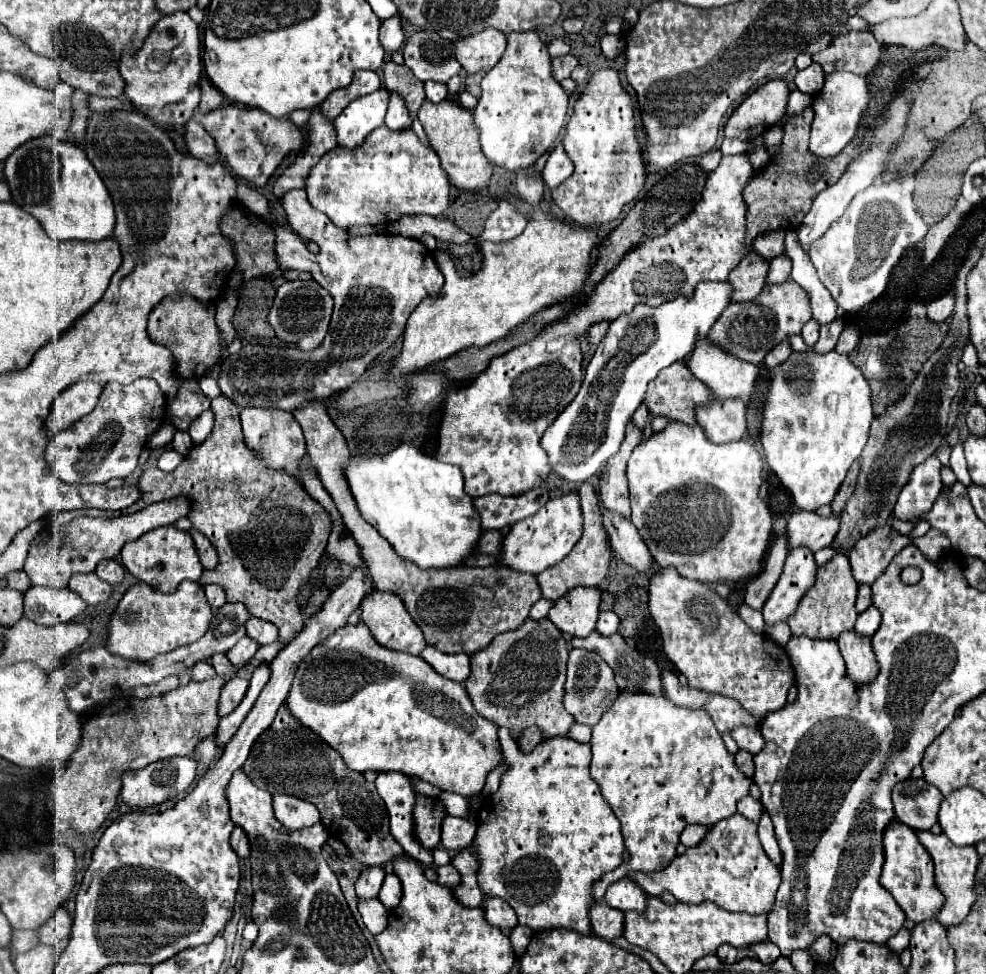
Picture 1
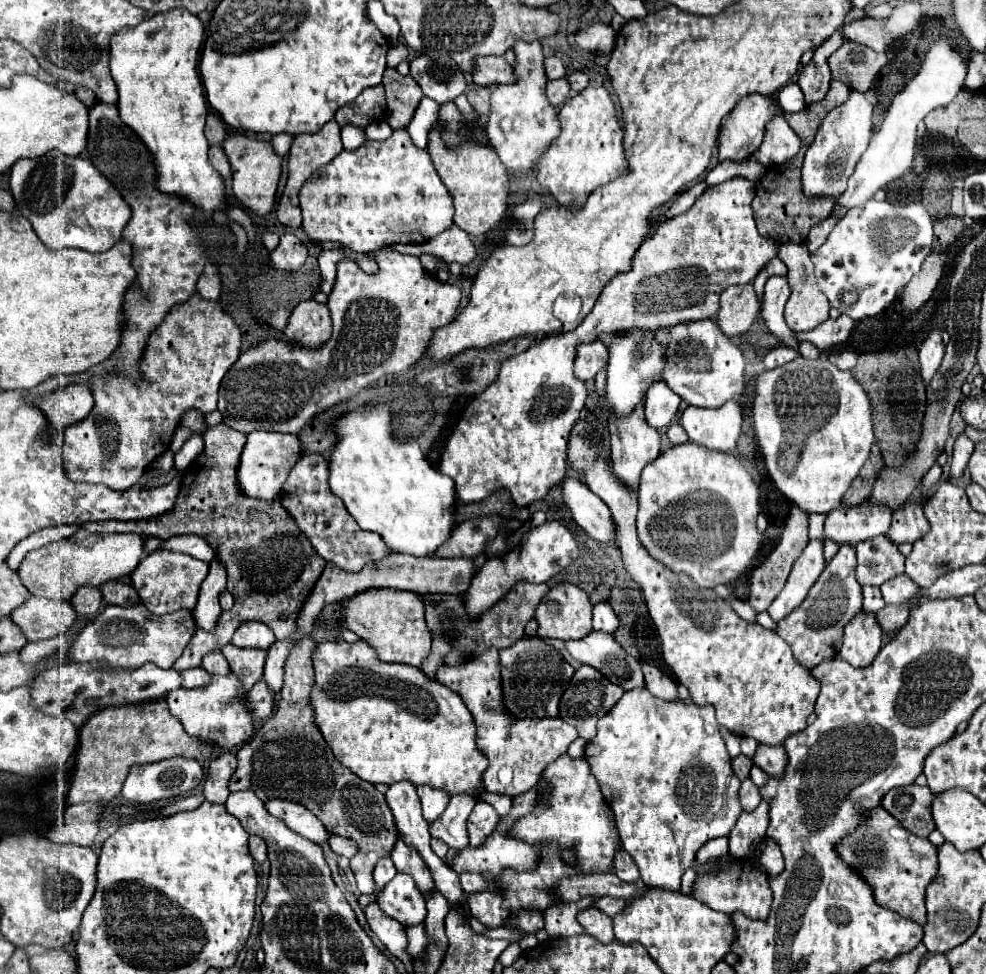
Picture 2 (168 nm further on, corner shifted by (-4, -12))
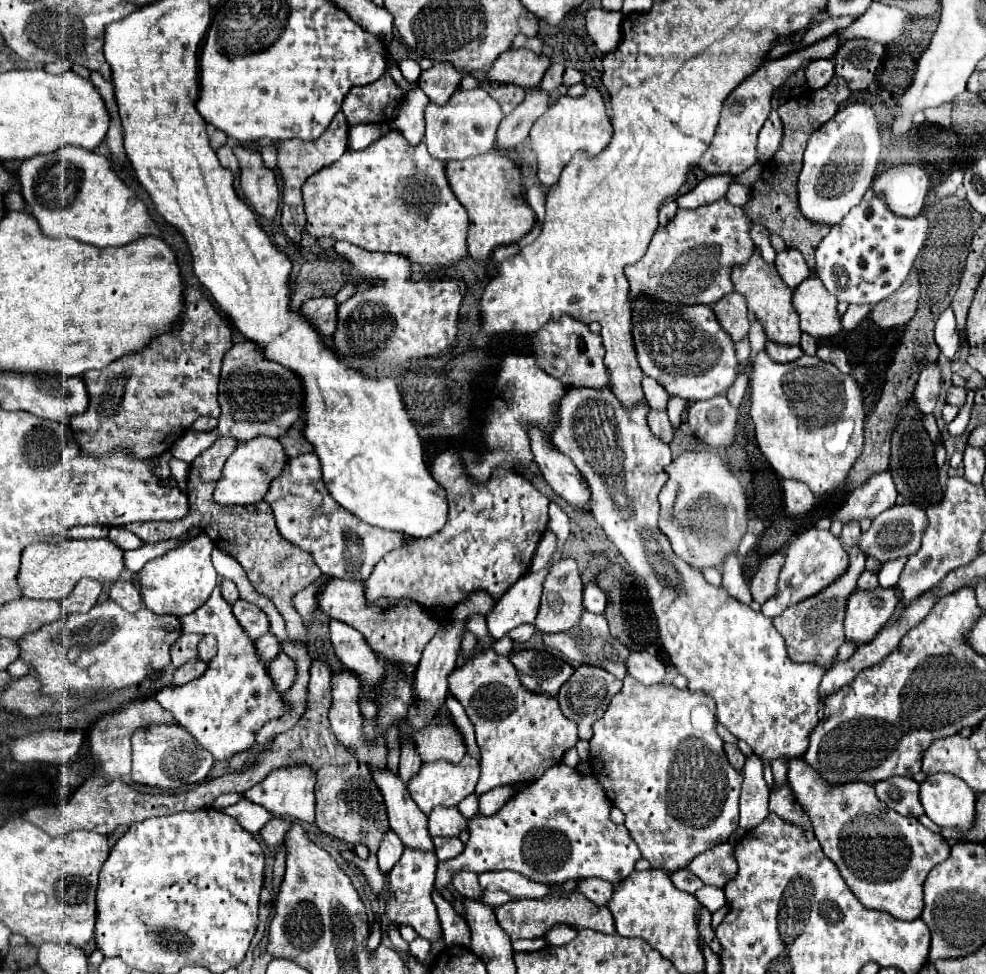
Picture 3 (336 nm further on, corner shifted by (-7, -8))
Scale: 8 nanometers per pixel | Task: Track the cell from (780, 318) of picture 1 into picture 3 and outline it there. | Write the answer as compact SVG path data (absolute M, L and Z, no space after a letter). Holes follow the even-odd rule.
M810 276L792 296L794 308L800 314L800 330L814 338L832 338L842 332L842 318L836 310L836 296L832 296L820 278Z

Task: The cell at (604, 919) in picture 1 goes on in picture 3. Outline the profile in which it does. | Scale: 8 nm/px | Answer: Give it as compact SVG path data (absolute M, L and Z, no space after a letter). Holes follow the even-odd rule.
M578 890L568 892L568 894L552 894L546 898L532 898L532 900L514 900L506 902L502 906L494 908L498 924L504 928L504 932L510 936L510 940L520 940L520 938L542 938L548 930L552 930L556 924L566 924L576 930L598 930L604 934L614 934L614 918L606 906L596 906L594 902L588 902Z

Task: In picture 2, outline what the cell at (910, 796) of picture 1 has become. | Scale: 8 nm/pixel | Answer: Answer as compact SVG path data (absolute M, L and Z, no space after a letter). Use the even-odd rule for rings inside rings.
M903 786L889 790L881 806L895 816L903 828L907 828L911 834L917 834L921 838L927 838L935 830L933 822L933 794L927 786Z

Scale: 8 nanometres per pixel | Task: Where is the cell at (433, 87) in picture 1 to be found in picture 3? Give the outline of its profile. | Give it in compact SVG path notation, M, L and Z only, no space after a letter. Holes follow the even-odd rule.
M414 88L404 96L404 102L400 102L392 116L392 128L398 130L410 146L420 144L424 138L424 108L428 102L428 96L420 88Z

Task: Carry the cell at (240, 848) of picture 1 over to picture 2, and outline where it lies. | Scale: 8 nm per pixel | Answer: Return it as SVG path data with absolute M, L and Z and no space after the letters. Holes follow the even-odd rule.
M249 836L249 852L251 852L251 856L253 856L253 860L257 864L263 864L267 860L265 840L263 838L257 838L257 836Z

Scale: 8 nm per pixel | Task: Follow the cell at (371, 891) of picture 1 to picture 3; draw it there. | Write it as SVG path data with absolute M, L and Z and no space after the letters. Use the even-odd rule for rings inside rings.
M388 830L380 842L380 850L378 850L378 866L382 872L390 872L392 866L400 860L400 854L404 850L402 840L398 838L398 834L394 830Z

